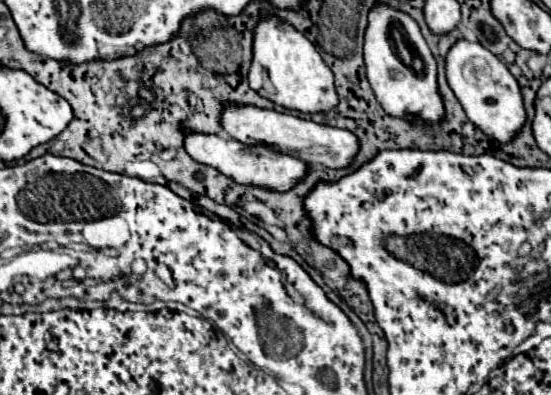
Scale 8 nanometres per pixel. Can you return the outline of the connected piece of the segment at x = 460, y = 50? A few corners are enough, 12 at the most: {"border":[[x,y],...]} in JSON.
{"border":[[458,39],[446,79],[468,119],[508,143],[520,85],[478,41]]}

